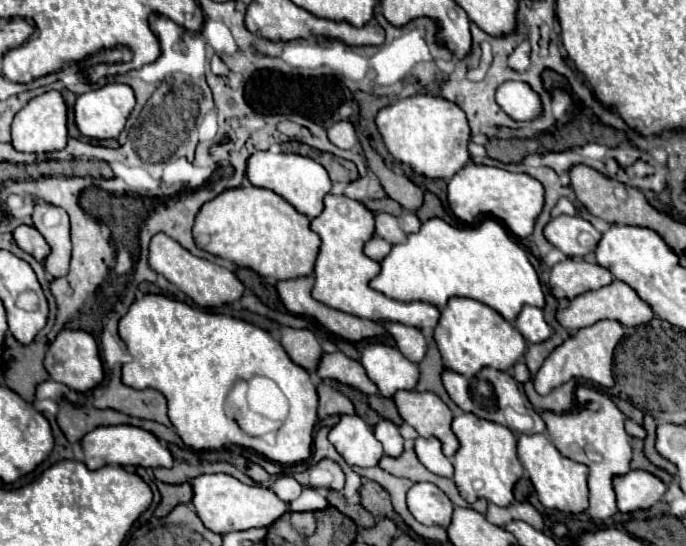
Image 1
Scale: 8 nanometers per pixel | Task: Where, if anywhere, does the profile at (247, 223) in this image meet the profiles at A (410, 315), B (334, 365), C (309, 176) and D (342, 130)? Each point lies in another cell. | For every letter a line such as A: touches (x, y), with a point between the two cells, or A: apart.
A: touches (319, 244)
B: apart
C: touches (282, 198)
D: apart

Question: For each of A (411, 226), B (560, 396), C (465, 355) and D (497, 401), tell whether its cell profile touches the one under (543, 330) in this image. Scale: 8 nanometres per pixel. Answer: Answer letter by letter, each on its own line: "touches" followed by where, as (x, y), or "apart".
A: apart
B: apart
C: touches (520, 333)
D: apart

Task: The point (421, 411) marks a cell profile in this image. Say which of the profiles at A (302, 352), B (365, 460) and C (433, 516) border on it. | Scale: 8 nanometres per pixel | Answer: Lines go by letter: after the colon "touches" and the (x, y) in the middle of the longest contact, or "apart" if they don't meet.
A: apart
B: apart
C: apart

